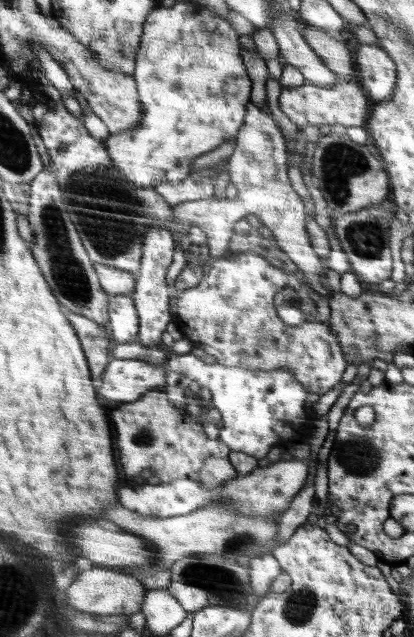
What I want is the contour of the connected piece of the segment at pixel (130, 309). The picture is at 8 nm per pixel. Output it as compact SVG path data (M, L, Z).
M117 294L111 297L108 304L107 326L117 344L138 338L138 312L131 294Z

